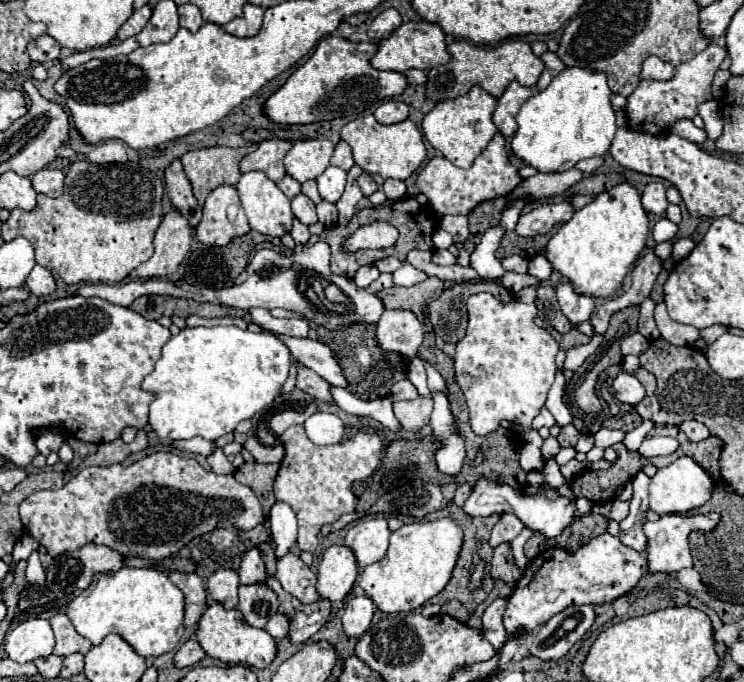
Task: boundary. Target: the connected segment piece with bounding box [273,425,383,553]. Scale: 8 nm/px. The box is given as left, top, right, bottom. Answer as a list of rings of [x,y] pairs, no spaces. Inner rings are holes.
[[[301,425],[289,427],[281,437],[285,447],[285,457],[279,465],[279,473],[273,483],[273,493],[277,501],[289,503],[297,515],[299,537],[297,547],[301,551],[313,553],[317,549],[317,535],[325,523],[337,521],[345,513],[353,513],[357,497],[351,491],[353,481],[367,479],[381,463],[383,441],[375,433],[357,433],[355,437],[337,445],[313,445]]]

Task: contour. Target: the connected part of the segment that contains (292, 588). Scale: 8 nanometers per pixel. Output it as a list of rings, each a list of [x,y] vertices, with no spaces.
[[[287,553],[283,559],[279,559],[275,577],[283,585],[283,589],[297,597],[301,603],[319,601],[319,595],[315,591],[317,575],[297,555]]]

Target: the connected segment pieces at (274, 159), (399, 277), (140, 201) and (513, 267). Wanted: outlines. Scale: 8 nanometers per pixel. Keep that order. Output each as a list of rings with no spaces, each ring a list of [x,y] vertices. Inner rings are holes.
[[[269,139],[257,145],[257,149],[253,153],[249,153],[247,157],[241,159],[241,173],[249,173],[249,171],[263,171],[271,181],[281,181],[285,177],[285,169],[283,169],[283,157],[285,153],[291,149],[289,141],[283,139]]]
[[[405,263],[401,269],[397,269],[393,273],[393,283],[395,285],[403,285],[403,287],[411,287],[411,285],[417,285],[421,281],[427,279],[427,273],[423,273],[421,269],[415,269],[413,265]]]
[[[77,161],[65,175],[65,193],[59,199],[39,195],[37,211],[11,211],[11,217],[1,227],[1,235],[7,243],[15,237],[29,239],[35,247],[35,261],[59,275],[67,285],[81,281],[119,283],[153,255],[153,235],[163,216],[163,192],[163,181],[139,163],[129,161],[121,165],[93,165],[87,161]]]
[[[511,255],[511,257],[505,257],[501,261],[501,265],[507,269],[507,271],[515,271],[515,273],[525,273],[527,271],[527,259],[519,257],[519,255]]]

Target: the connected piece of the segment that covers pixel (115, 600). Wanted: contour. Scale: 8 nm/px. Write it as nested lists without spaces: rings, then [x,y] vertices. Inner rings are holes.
[[[121,567],[115,573],[103,573],[67,605],[67,617],[79,635],[99,645],[109,633],[121,635],[137,655],[159,657],[173,651],[183,637],[183,593],[157,569]]]

